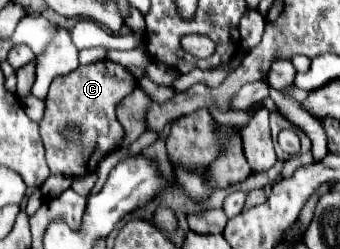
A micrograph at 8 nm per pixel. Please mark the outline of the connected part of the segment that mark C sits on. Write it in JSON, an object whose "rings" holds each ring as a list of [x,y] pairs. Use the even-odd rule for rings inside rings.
{"rings":[[[101,60],[95,64],[79,66],[77,70],[65,74],[65,76],[57,76],[51,82],[49,94],[45,98],[45,114],[39,124],[51,174],[69,176],[69,178],[79,178],[79,176],[91,174],[107,154],[111,154],[113,150],[117,150],[123,144],[125,130],[123,130],[121,122],[117,120],[117,106],[135,88],[137,88],[135,76],[127,68],[123,68],[111,60]],[[69,118],[79,118],[79,124],[83,126],[81,142],[67,144],[61,138],[61,128],[69,122]],[[83,118],[97,118],[97,120],[85,122]]]}

